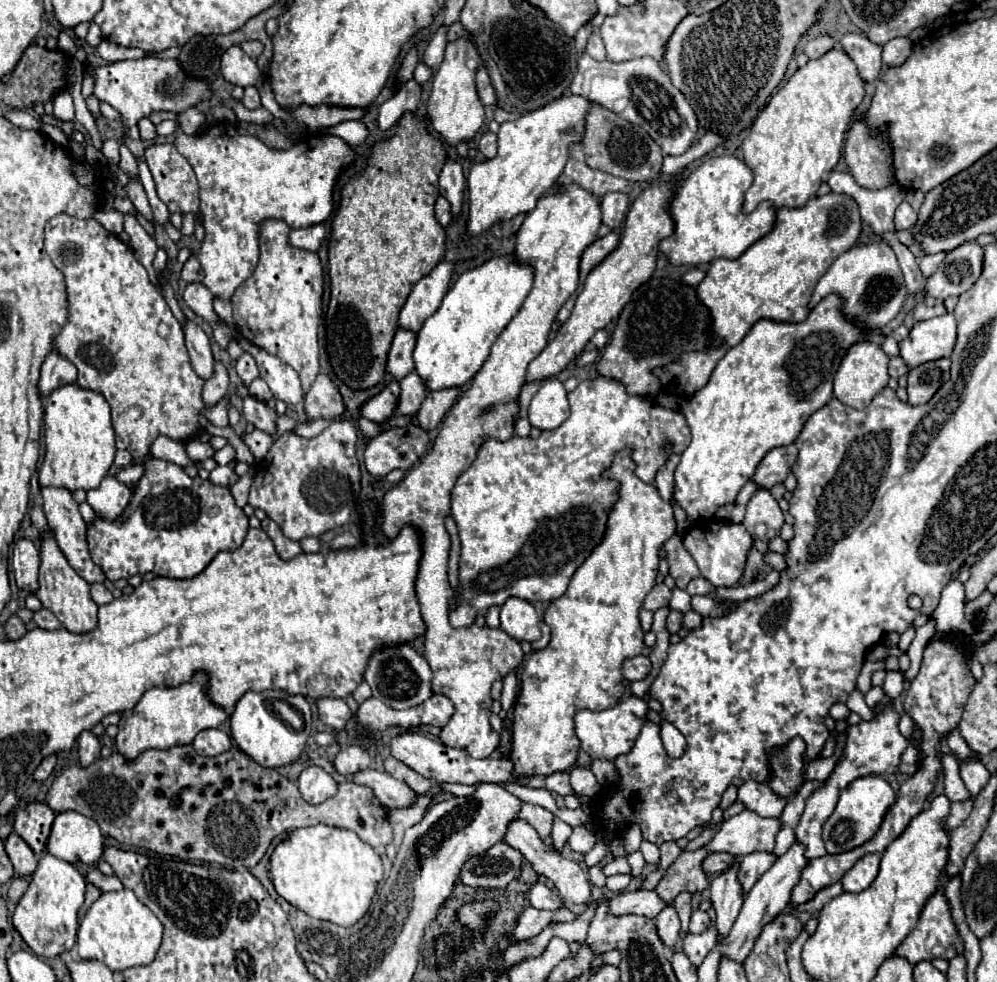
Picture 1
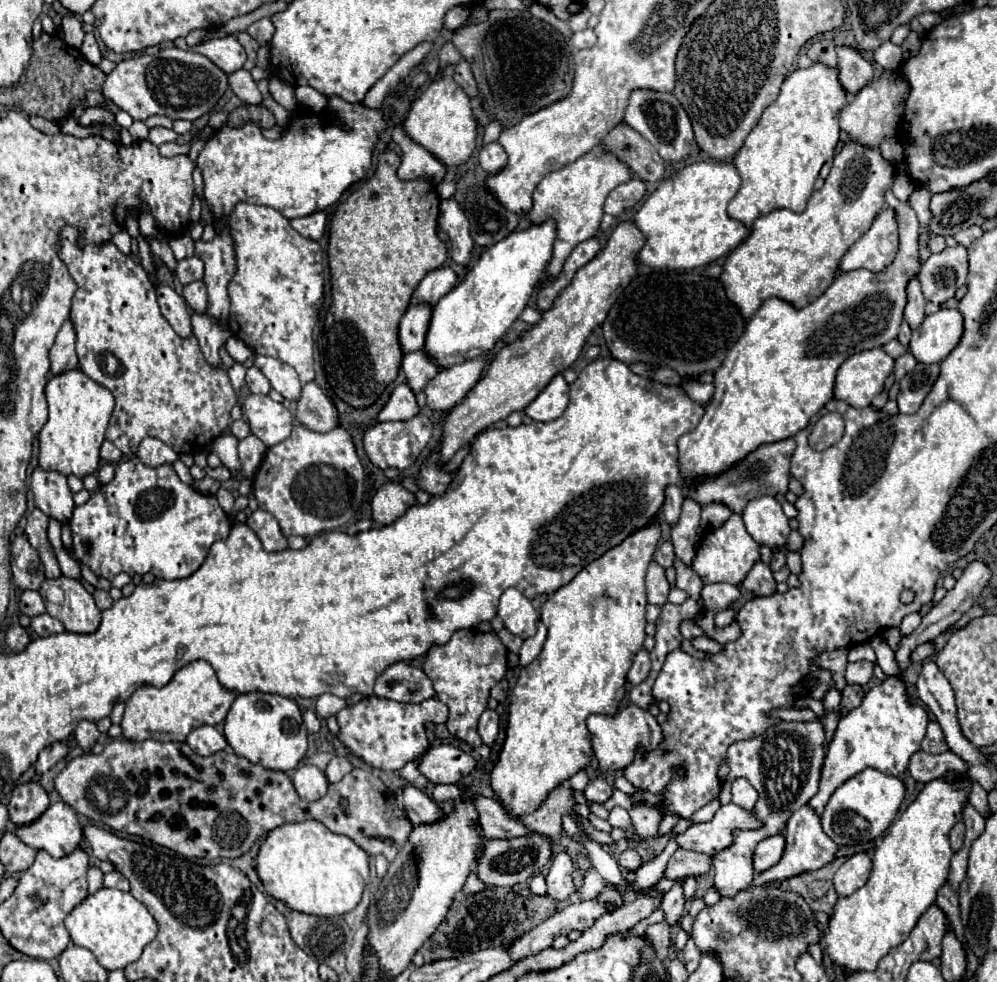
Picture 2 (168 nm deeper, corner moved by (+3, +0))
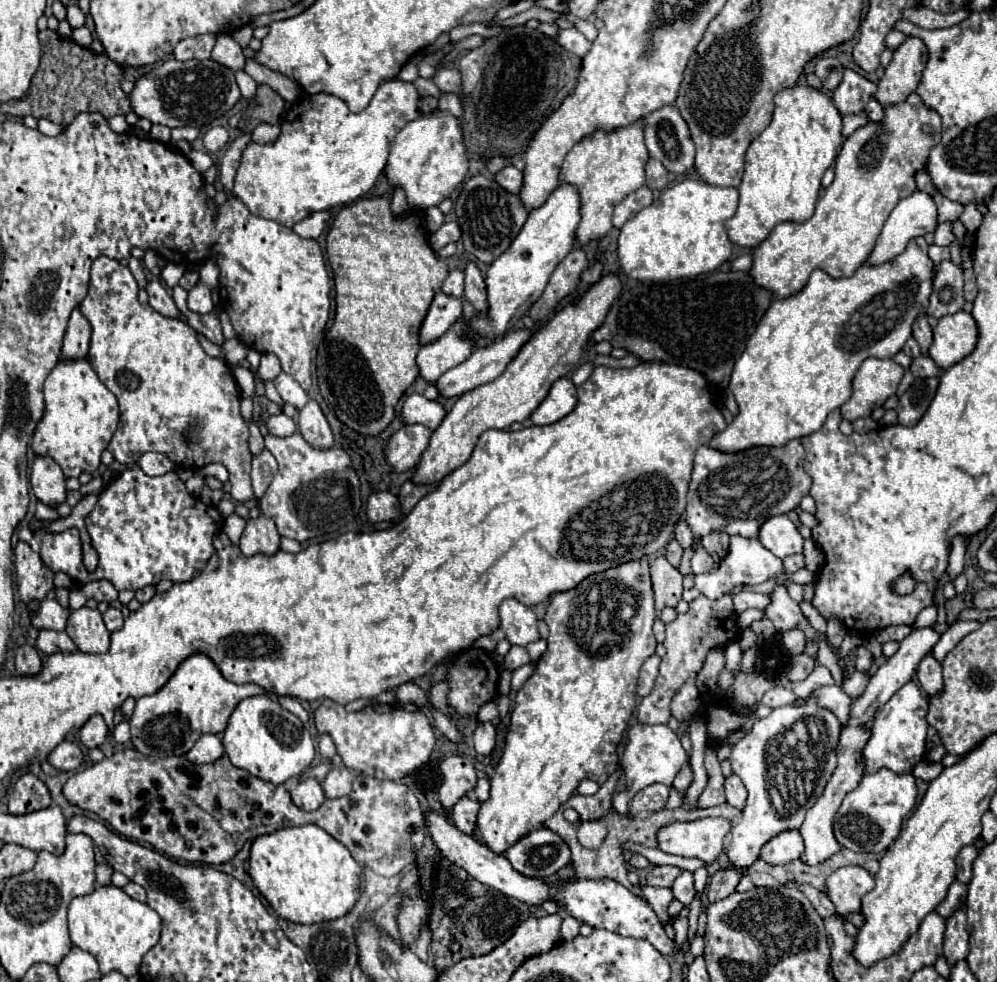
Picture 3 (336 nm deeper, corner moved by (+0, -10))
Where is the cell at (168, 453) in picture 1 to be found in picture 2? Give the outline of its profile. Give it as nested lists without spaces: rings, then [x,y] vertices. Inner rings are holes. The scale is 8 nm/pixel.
[[[144,438],[140,442],[140,448],[138,448],[138,458],[144,460],[144,464],[156,466],[156,464],[176,462],[178,454],[158,438]]]

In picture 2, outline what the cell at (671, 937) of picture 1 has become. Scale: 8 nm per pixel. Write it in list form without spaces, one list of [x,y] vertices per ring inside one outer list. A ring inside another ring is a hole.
[[[676,884],[672,890],[668,890],[668,892],[664,894],[664,900],[662,900],[660,908],[662,908],[662,912],[664,912],[666,924],[674,926],[674,924],[680,920],[680,916],[682,916],[682,912],[684,912],[684,904],[686,904],[686,900],[684,900],[682,886],[680,886],[680,884]]]

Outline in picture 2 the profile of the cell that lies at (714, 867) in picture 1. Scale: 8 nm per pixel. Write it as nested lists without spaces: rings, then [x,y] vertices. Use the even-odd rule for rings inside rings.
[[[680,848],[670,858],[666,872],[664,872],[664,878],[670,878],[670,880],[686,878],[686,876],[696,878],[696,876],[702,876],[702,874],[708,874],[710,866],[712,866],[712,856]]]

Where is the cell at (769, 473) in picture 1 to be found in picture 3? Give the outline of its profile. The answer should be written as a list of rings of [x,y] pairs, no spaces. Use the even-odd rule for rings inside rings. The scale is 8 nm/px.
[[[799,440],[777,448],[753,446],[741,452],[721,452],[703,444],[695,456],[685,522],[695,538],[703,538],[713,530],[727,532],[729,536],[755,538],[767,518],[795,510],[801,498],[809,494],[811,478],[803,470],[803,462],[805,450]]]

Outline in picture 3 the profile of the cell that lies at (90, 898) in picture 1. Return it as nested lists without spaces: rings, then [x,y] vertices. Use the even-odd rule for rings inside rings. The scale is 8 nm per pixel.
[[[97,864],[97,868],[95,868],[95,872],[97,872],[97,884],[101,884],[101,886],[107,886],[109,882],[111,882],[111,874],[113,874],[113,868],[109,866],[109,864]]]

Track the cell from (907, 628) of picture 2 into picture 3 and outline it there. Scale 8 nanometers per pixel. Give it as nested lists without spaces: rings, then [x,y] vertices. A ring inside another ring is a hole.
[[[927,606],[927,608],[923,608],[919,612],[919,616],[915,620],[915,626],[917,628],[927,628],[927,626],[935,624],[935,620],[937,620],[937,608],[935,606]]]

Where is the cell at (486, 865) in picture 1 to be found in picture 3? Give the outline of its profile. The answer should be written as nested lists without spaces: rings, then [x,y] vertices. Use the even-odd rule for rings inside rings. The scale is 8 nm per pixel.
[[[537,826],[507,850],[507,860],[521,874],[549,878],[569,864],[571,850],[557,832]]]

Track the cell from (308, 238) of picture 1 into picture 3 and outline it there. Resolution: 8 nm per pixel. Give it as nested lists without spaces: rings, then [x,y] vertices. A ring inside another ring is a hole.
[[[321,210],[321,212],[315,212],[315,214],[303,218],[301,222],[297,222],[297,224],[293,226],[293,230],[295,230],[301,238],[313,238],[313,240],[315,240],[315,238],[321,236],[321,232],[325,230],[327,222],[329,222],[329,212],[327,212],[327,210]]]

